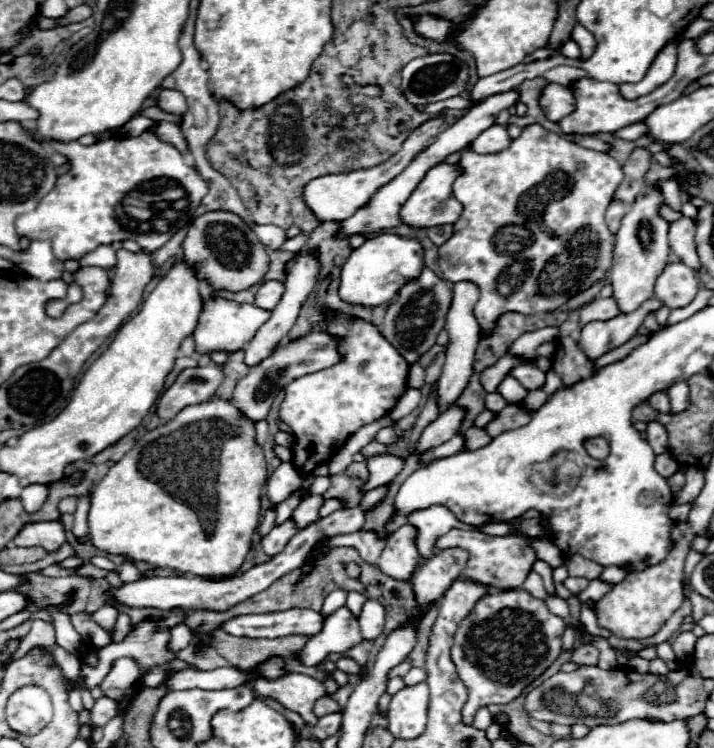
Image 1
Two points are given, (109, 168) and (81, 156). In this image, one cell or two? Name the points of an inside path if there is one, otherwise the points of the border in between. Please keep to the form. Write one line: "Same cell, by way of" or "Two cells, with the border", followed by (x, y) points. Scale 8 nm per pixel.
Same cell, by way of (96, 172)

